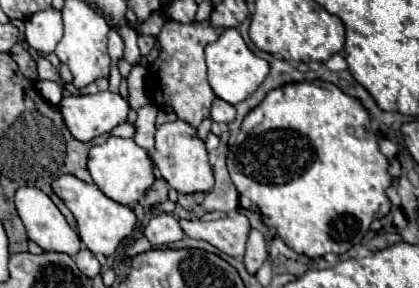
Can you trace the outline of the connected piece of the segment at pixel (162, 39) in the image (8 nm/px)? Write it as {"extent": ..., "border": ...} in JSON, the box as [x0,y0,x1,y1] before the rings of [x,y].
{"extent":[148,19,224,127],"border":[[[168,19],[158,35],[160,55],[150,65],[150,77],[154,79],[154,91],[148,91],[150,101],[158,107],[170,107],[178,119],[198,127],[202,119],[210,115],[210,107],[216,99],[210,83],[206,81],[206,61],[204,61],[204,45],[216,41],[222,35],[224,27],[214,27],[210,19],[180,23]]]}

